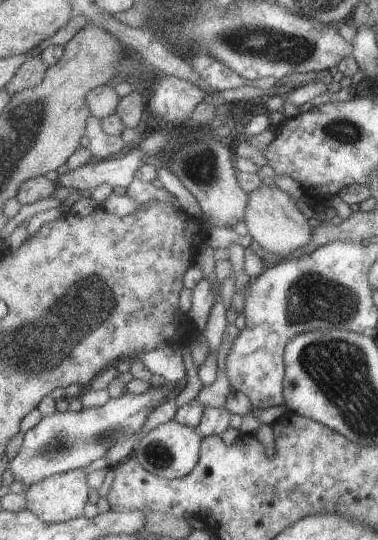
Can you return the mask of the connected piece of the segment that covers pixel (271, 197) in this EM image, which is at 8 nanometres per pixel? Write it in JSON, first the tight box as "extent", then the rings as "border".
{"extent":[244,184,314,259],"border":[[[262,184],[248,194],[244,221],[251,238],[266,252],[281,256],[282,259],[289,258],[293,251],[312,241],[312,224],[314,222],[307,220],[307,217],[297,209],[293,197],[276,185],[268,187]]]}

